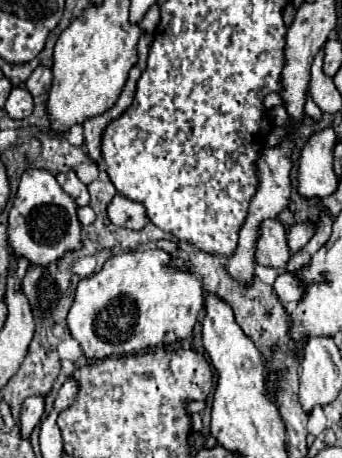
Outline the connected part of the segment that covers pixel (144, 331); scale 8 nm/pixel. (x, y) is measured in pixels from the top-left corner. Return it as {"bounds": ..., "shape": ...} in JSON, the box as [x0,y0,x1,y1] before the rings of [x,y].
{"bounds":[67,249,205,359],"shape":[[[163,249],[127,251],[109,257],[99,273],[79,283],[75,301],[67,315],[67,325],[71,335],[81,343],[87,359],[121,357],[147,347],[169,345],[185,339],[193,331],[197,315],[203,309],[203,301],[205,301],[203,283],[197,279],[197,275],[191,269],[173,267],[171,259],[173,257]]]}

